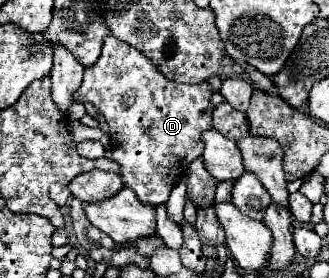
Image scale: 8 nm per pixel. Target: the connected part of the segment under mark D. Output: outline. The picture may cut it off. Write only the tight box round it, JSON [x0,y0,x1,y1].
[77,36,213,204]

